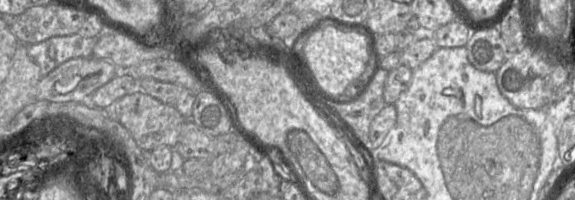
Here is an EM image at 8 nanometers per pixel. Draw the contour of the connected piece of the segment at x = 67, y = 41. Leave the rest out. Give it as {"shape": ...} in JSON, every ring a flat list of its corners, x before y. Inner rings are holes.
{"shape":[[79,33,54,36,36,44,27,44,29,57,40,67,41,76,46,76,60,64,77,57,90,57,97,38]]}

